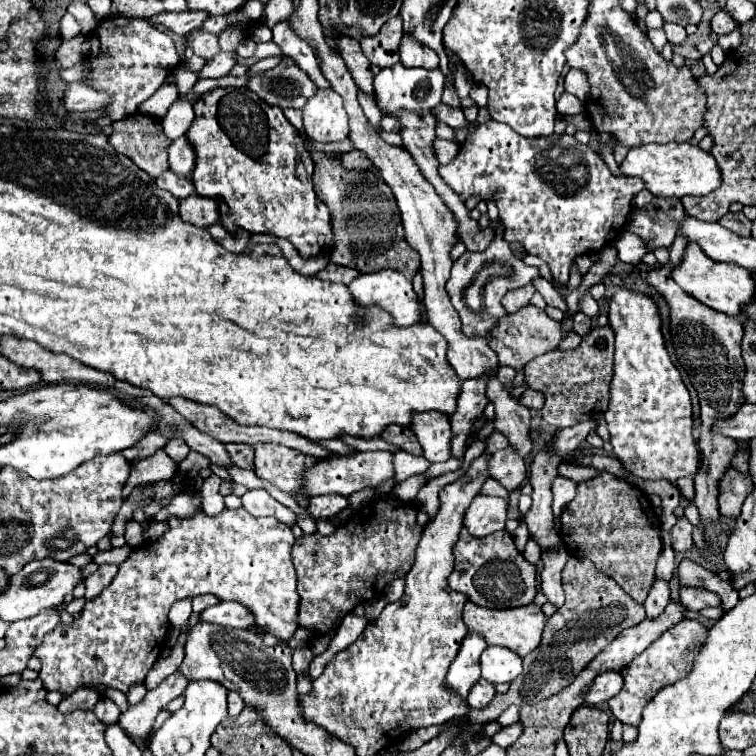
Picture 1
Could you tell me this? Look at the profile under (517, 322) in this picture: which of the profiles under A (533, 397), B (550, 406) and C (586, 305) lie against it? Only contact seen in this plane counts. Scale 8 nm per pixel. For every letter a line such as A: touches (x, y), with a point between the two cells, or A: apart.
A: apart
B: touches (537, 357)
C: apart

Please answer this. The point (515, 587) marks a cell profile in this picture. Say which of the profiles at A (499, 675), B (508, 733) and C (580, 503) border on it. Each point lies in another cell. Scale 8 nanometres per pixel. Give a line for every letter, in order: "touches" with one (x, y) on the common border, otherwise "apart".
A: apart
B: apart
C: apart

